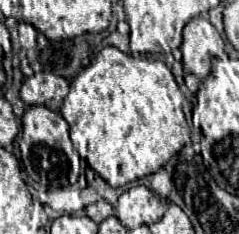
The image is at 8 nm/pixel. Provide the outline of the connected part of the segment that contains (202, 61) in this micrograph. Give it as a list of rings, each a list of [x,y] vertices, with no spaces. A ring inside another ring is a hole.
[[[197,16],[183,28],[181,52],[183,70],[197,78],[205,78],[211,70],[211,58],[223,52],[223,38],[207,18]]]

